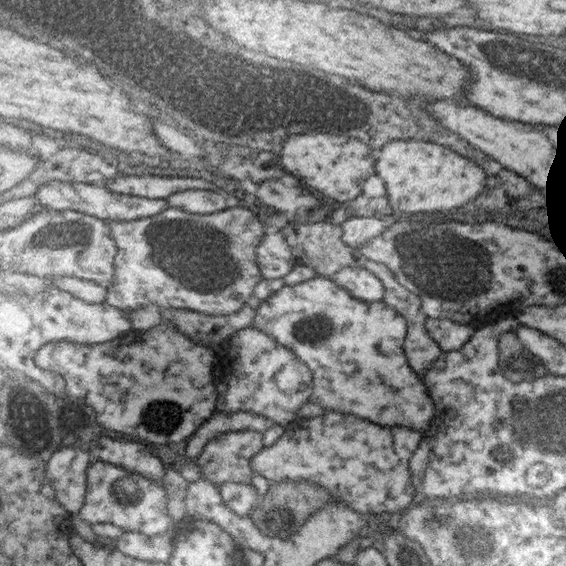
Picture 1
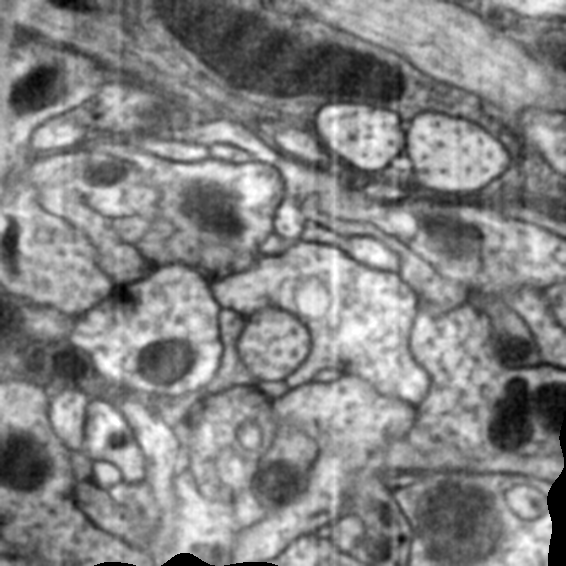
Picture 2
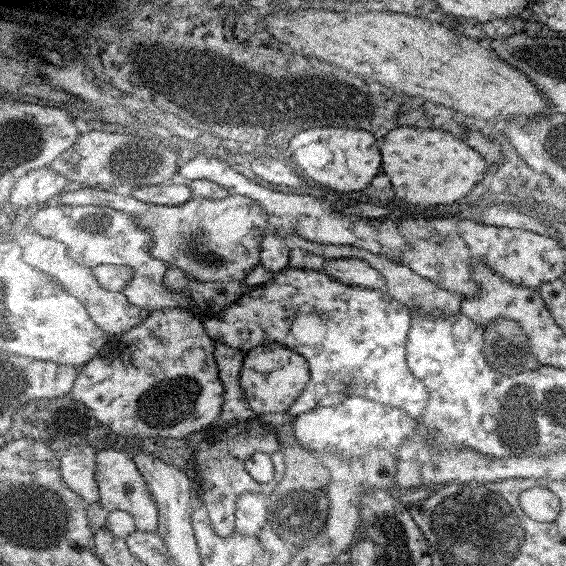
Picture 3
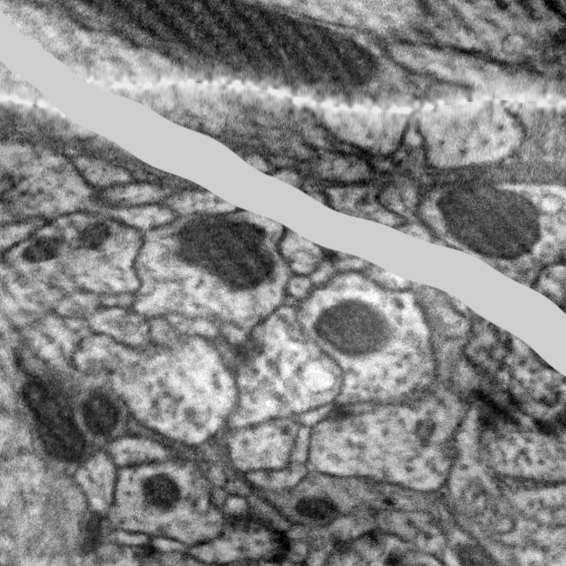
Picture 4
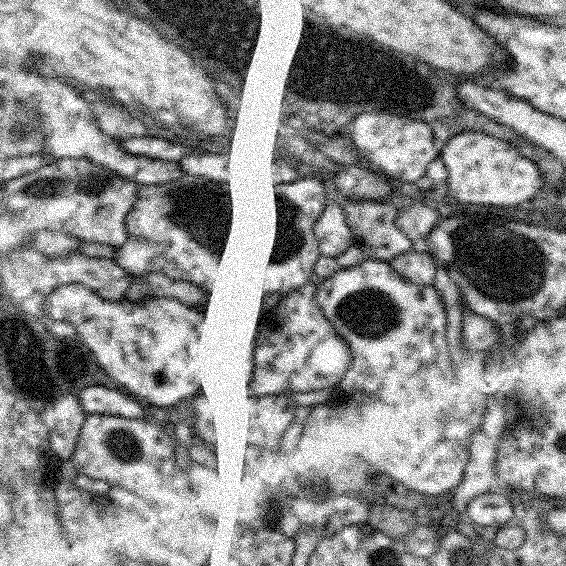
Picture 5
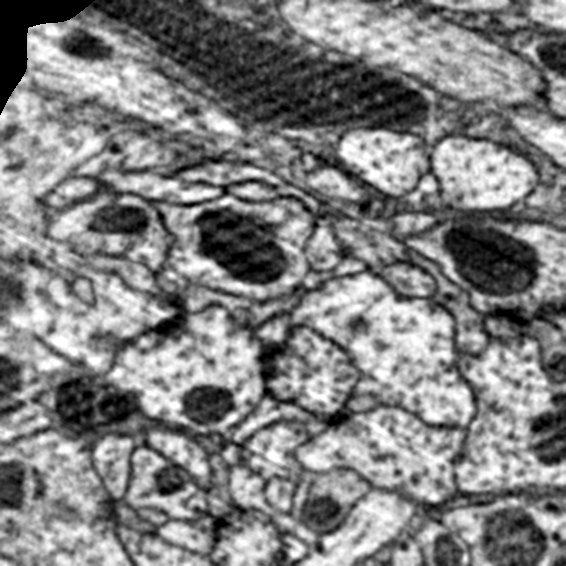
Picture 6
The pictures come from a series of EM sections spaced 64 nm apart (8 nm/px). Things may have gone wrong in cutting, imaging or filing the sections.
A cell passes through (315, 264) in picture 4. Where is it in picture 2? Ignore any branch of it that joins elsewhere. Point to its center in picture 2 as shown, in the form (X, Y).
(290, 220)

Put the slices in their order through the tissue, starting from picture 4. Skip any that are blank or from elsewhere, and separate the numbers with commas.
4, 5, 1, 6, 2, 3

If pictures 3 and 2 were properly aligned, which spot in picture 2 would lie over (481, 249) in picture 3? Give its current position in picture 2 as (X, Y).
(494, 241)

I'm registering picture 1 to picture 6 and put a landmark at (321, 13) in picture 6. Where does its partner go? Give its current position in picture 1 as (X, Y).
(261, 21)

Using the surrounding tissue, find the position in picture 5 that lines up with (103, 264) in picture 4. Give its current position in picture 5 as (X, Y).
(94, 213)

